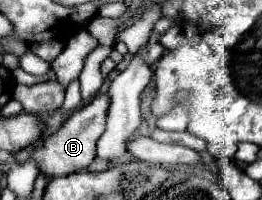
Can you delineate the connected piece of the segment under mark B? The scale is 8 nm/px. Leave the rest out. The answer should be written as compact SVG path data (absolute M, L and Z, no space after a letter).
M98 93L88 105L74 111L56 131L56 135L48 137L48 141L38 151L34 151L32 157L36 159L36 163L40 163L40 171L50 177L60 177L60 175L70 175L78 169L86 169L96 157L96 141L106 131L108 107L110 107L108 93Z

